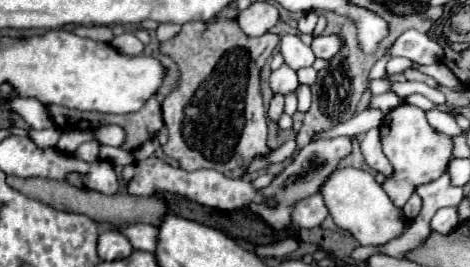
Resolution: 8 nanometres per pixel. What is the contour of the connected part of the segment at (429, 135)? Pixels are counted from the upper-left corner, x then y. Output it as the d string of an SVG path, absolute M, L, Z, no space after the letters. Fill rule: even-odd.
M401 104L383 118L381 144L385 156L395 168L393 176L385 180L383 190L397 208L405 206L409 196L415 192L415 186L437 180L447 170L453 158L453 138L431 128L425 118L425 112L411 104Z

